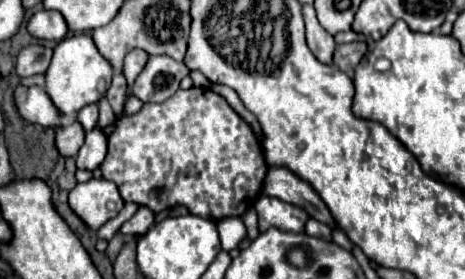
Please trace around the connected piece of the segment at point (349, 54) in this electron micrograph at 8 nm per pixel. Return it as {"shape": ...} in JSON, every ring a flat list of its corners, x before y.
{"shape":[[349,42,349,44,339,44,333,56,333,64,343,70,345,74,351,76,355,66,361,62,361,58,367,52,367,42]]}

